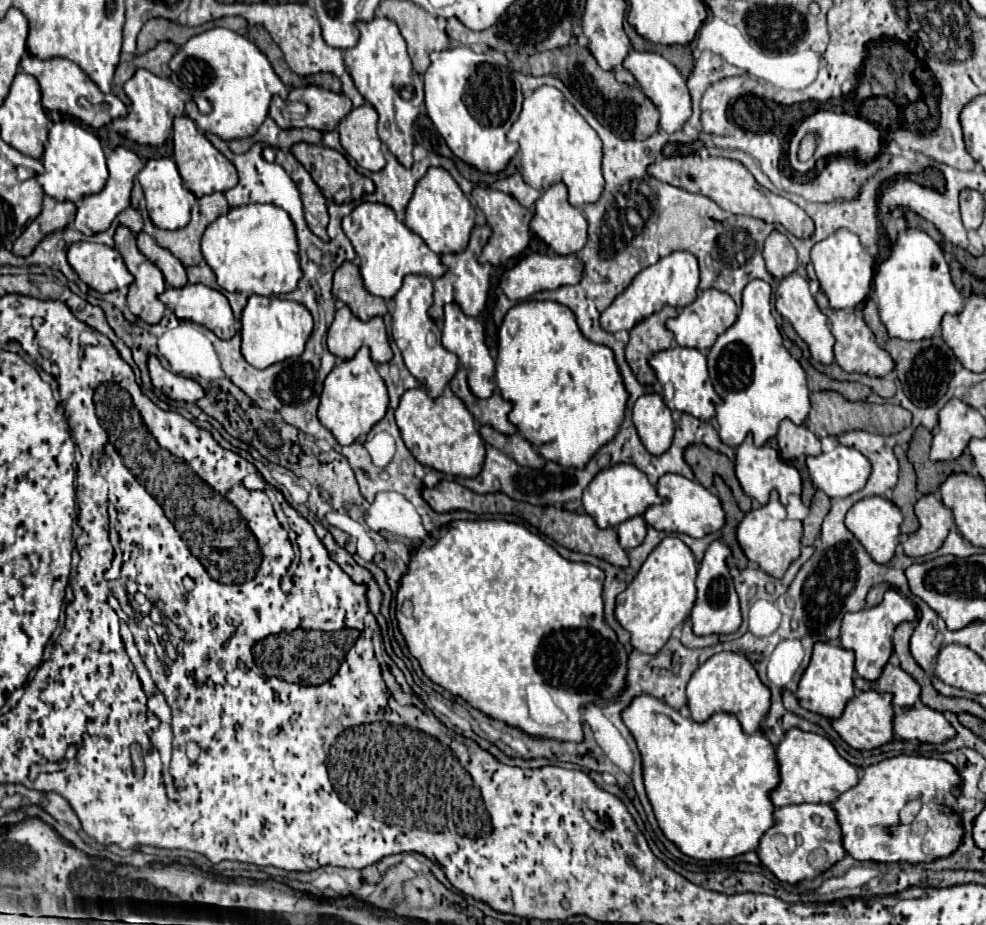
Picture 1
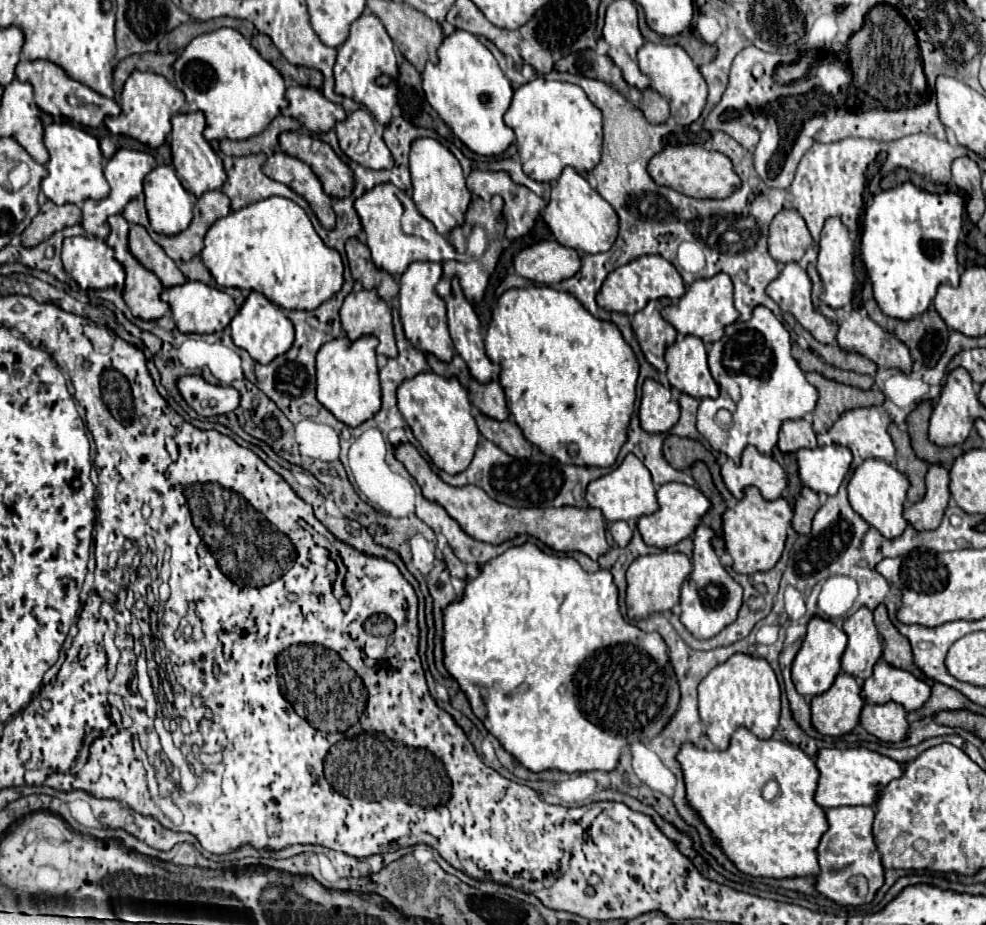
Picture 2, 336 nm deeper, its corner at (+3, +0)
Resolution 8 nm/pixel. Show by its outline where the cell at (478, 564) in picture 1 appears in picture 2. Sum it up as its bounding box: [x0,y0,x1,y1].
[443,543,679,773]

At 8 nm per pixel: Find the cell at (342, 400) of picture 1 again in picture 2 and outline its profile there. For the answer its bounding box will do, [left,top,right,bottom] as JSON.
[317,337,381,427]

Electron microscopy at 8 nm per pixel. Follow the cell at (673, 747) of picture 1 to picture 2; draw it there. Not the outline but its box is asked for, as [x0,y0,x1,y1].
[677,727,827,879]

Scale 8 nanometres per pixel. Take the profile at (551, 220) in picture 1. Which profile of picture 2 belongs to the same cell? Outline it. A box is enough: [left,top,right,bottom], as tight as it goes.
[543,167,617,253]

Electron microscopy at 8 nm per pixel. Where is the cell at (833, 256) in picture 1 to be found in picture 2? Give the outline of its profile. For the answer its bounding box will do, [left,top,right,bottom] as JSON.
[817,217,855,309]

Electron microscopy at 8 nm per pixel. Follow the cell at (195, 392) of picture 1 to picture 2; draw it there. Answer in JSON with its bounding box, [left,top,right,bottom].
[177,375,239,417]

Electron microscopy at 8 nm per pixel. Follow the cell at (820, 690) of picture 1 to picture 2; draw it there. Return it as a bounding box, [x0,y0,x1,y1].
[793,617,847,697]

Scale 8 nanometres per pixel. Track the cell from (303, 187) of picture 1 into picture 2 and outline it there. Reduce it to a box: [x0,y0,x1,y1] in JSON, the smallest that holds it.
[263,151,335,229]

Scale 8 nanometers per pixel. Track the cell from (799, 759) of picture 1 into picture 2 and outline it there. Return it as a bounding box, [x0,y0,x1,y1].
[815,747,901,809]

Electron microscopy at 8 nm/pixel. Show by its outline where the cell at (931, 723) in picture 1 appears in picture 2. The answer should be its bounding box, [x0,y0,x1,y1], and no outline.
[861,701,909,743]

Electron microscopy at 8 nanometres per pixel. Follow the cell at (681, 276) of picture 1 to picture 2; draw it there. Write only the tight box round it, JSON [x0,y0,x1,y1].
[597,255,685,317]

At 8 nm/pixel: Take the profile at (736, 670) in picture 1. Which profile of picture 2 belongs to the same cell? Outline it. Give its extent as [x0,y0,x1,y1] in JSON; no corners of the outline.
[699,653,781,749]

